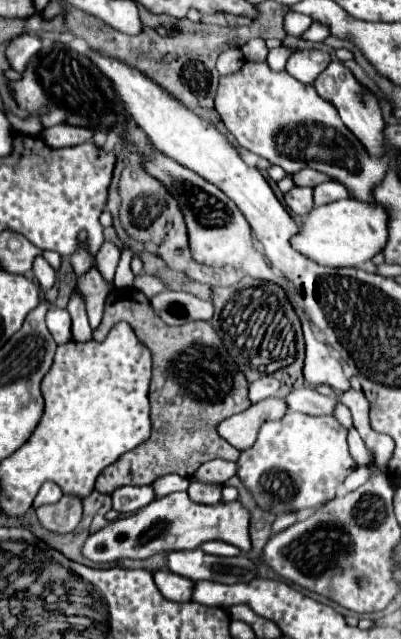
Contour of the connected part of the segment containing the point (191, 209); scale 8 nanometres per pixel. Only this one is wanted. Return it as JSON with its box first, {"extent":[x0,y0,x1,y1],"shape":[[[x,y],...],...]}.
{"extent":[145,154,279,282],"shape":[[[157,154],[157,164],[153,162],[145,170],[159,182],[163,182],[171,190],[171,194],[175,194],[175,198],[179,198],[187,222],[191,254],[197,262],[203,262],[207,266],[235,266],[237,270],[243,270],[253,278],[279,282],[279,278],[271,272],[271,268],[263,260],[263,254],[257,256],[257,248],[253,246],[251,228],[245,216],[235,206],[235,202],[227,198],[217,186],[205,182],[205,178],[199,178],[199,174],[187,170],[185,166],[179,166],[177,162],[163,158],[163,154]]]}

